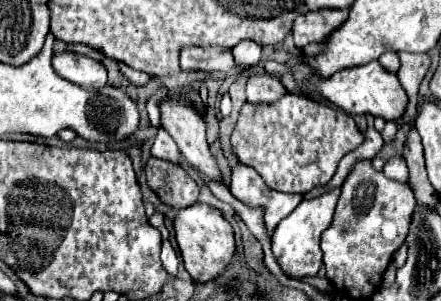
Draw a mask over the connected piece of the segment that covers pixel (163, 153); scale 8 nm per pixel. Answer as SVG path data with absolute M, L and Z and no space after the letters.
M163 129L157 131L155 141L153 141L153 147L151 147L151 155L157 157L157 159L171 161L175 165L183 165L185 163L185 159L181 155L181 151L177 149L173 137L169 137L169 133L165 133Z

